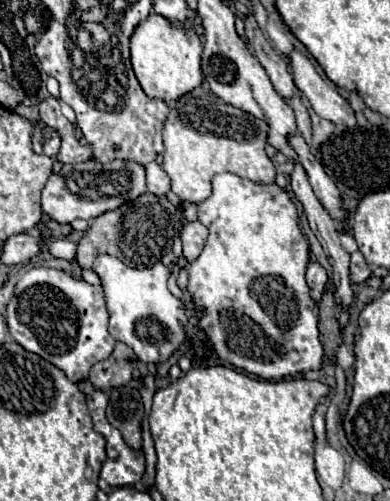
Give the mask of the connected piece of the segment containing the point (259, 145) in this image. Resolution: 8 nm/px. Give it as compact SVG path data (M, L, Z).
M182 96L170 110L168 120L162 128L164 140L164 162L162 168L172 180L172 192L182 202L200 204L212 194L210 180L220 172L232 172L246 176L258 184L272 184L276 168L266 156L266 122L258 120L220 98L208 96Z

